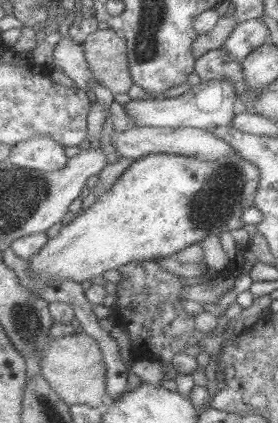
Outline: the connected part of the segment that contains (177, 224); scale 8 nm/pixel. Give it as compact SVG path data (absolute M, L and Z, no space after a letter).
M167 152L150 154L148 157L137 160L137 162L129 167L129 170L121 176L111 192L97 197L97 201L92 207L85 211L81 211L74 221L65 225L56 237L50 239L39 254L28 260L32 274L37 276L42 284L49 284L51 280L55 282L57 278L59 278L59 280L77 280L77 282L89 284L89 282L93 280L93 278L97 278L97 276L105 277L105 272L117 270L121 268L121 266L133 262L171 258L171 256L175 256L175 254L178 255L186 248L189 248L189 246L203 242L203 240L205 240L207 236L211 236L211 234L221 236L223 232L231 232L231 230L235 230L235 228L246 228L247 224L243 221L243 214L245 214L245 210L248 208L256 206L257 197L260 194L261 183L262 170L260 166L257 166L256 163L251 162L251 160L243 157L239 153L233 154L233 156L219 158L219 160L205 160L203 158L195 158L195 156L183 154L167 154Z

